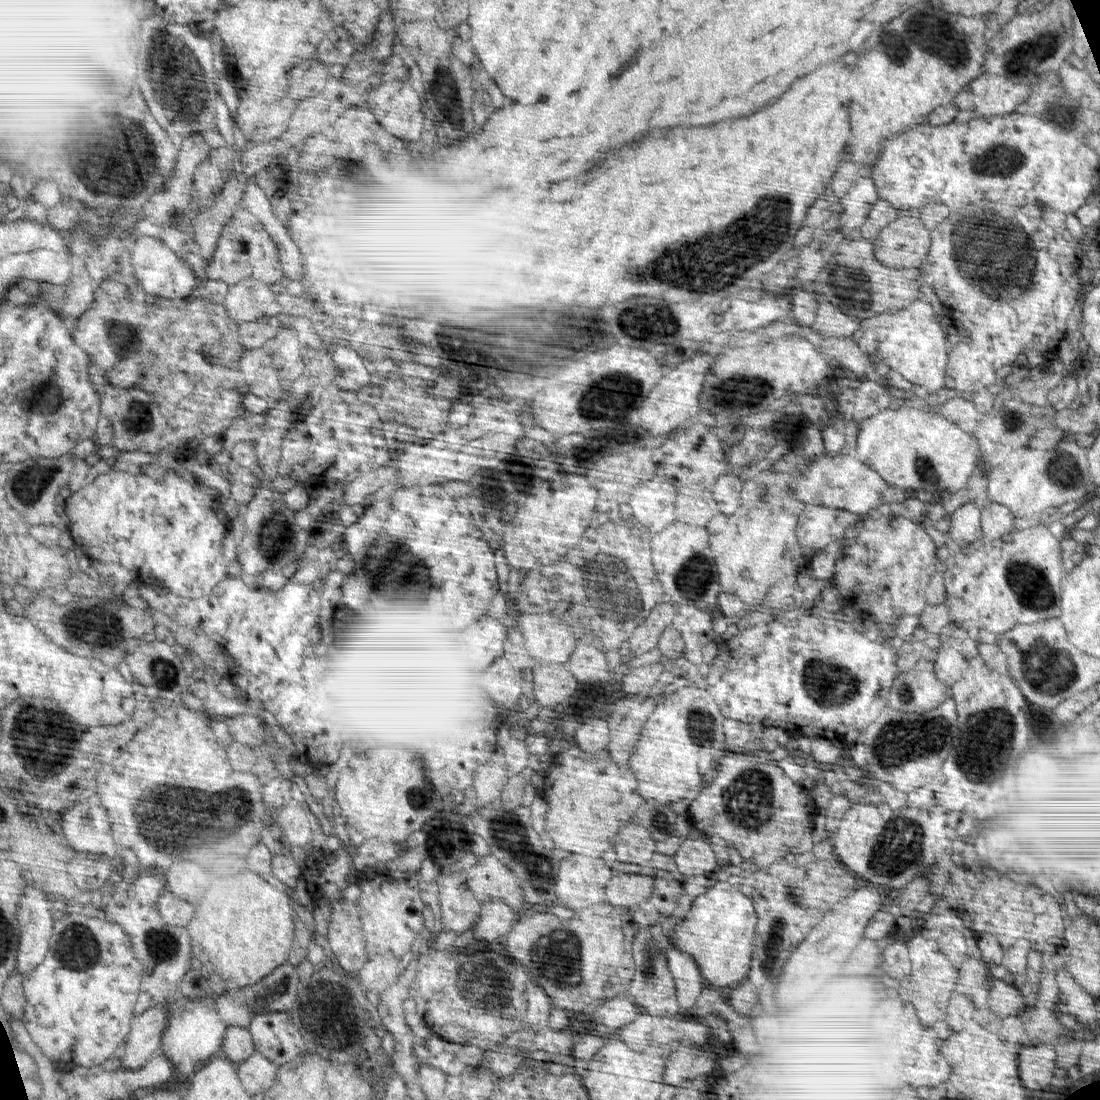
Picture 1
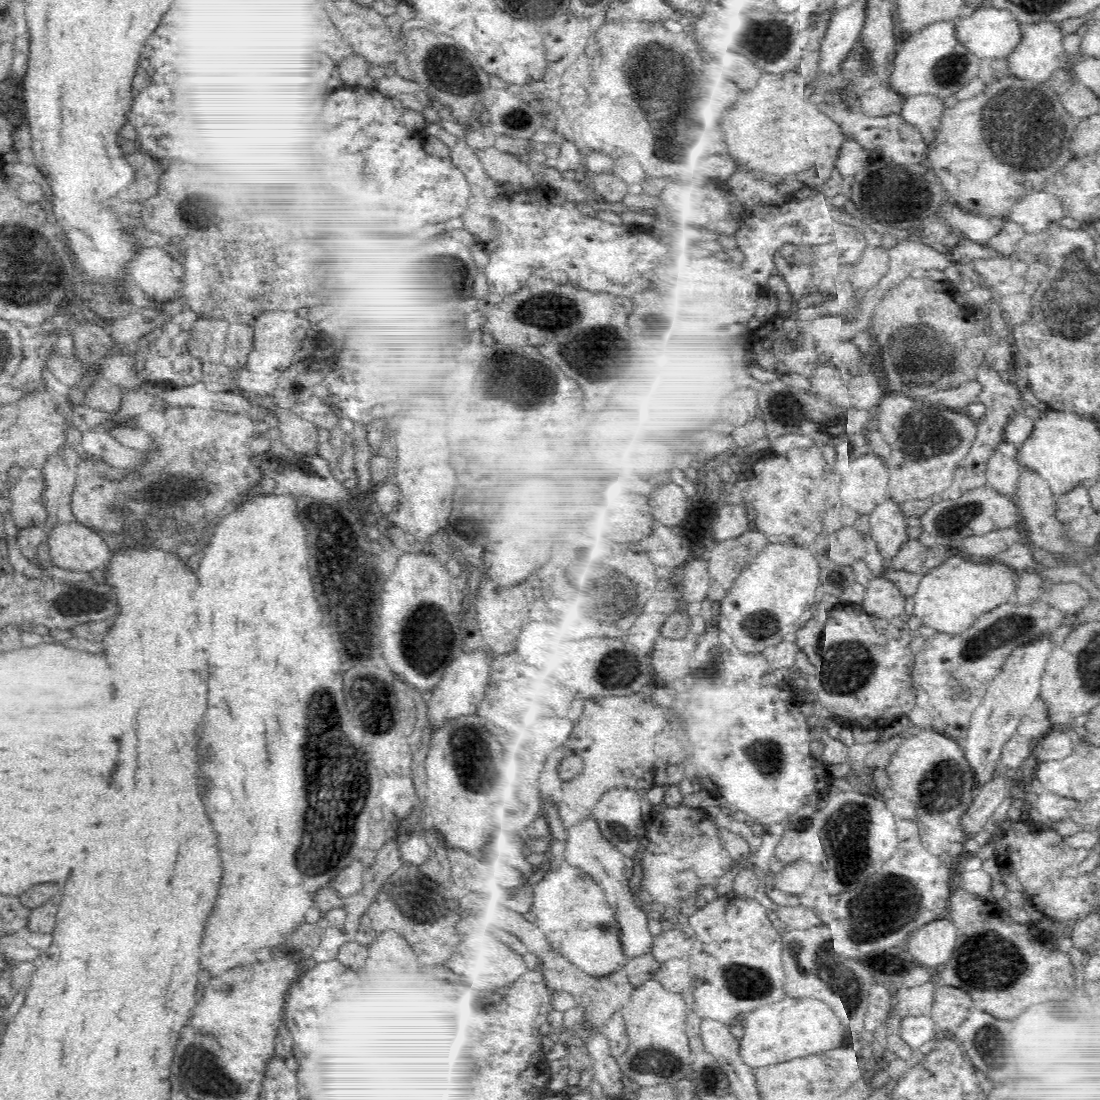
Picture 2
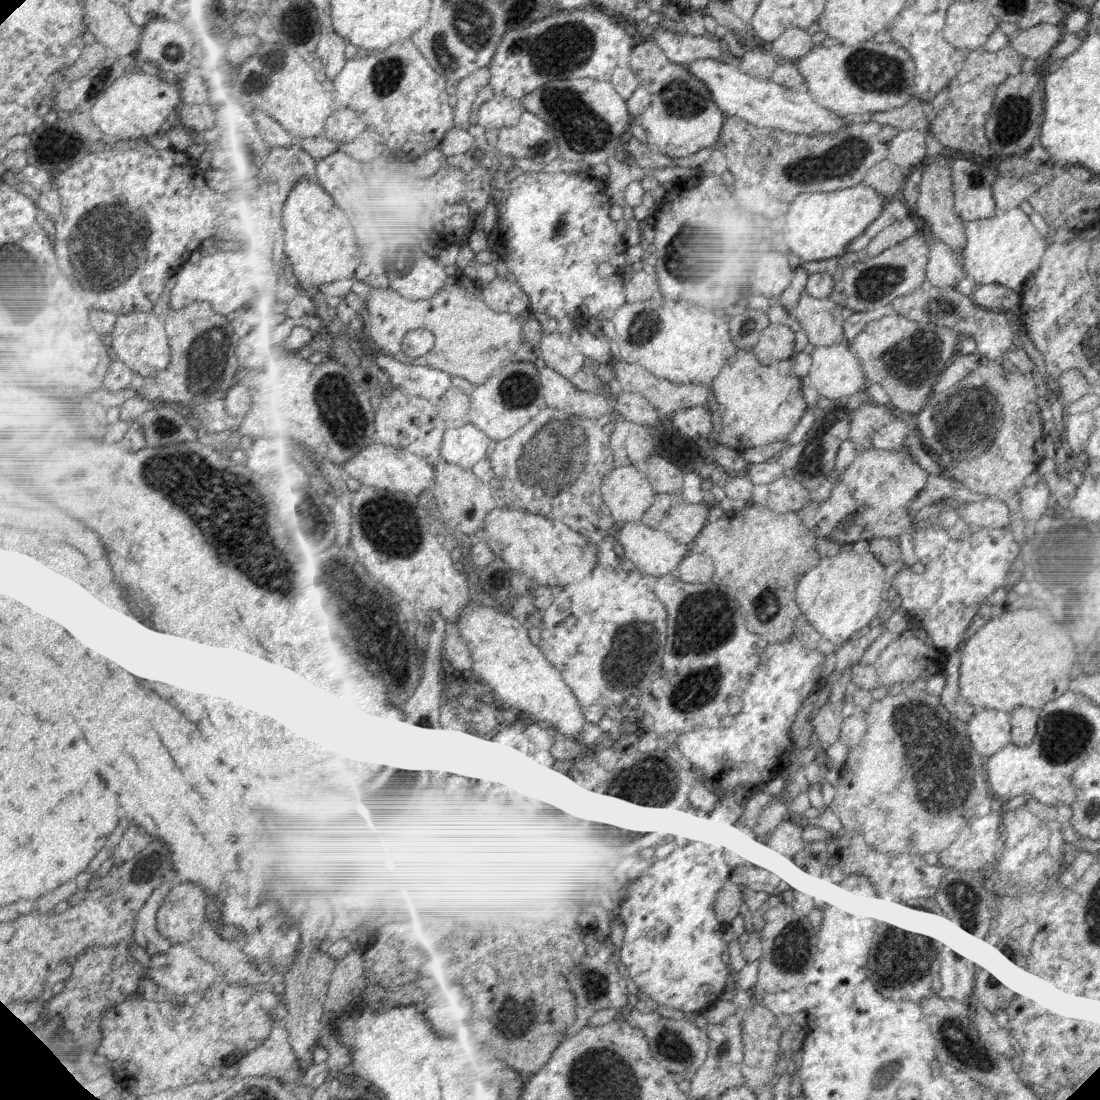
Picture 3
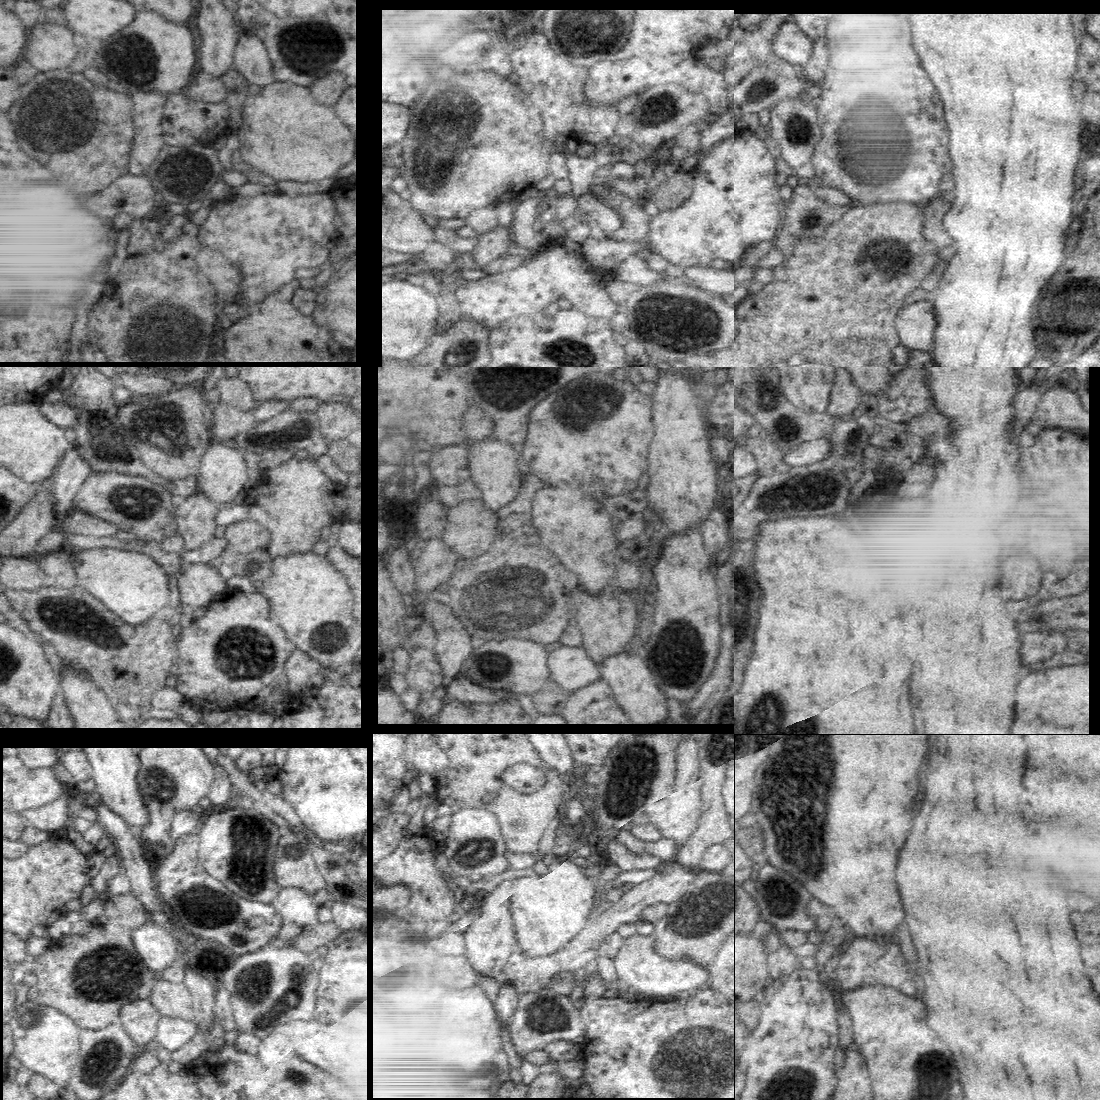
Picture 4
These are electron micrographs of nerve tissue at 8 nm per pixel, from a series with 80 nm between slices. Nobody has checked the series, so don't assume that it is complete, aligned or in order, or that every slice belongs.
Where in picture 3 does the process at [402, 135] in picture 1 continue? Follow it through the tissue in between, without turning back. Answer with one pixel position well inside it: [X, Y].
[181, 913]

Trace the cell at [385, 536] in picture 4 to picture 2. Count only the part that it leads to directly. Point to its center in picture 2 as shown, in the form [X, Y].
[731, 521]

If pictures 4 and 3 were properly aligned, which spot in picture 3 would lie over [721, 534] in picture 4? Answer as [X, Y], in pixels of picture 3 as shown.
[443, 650]

